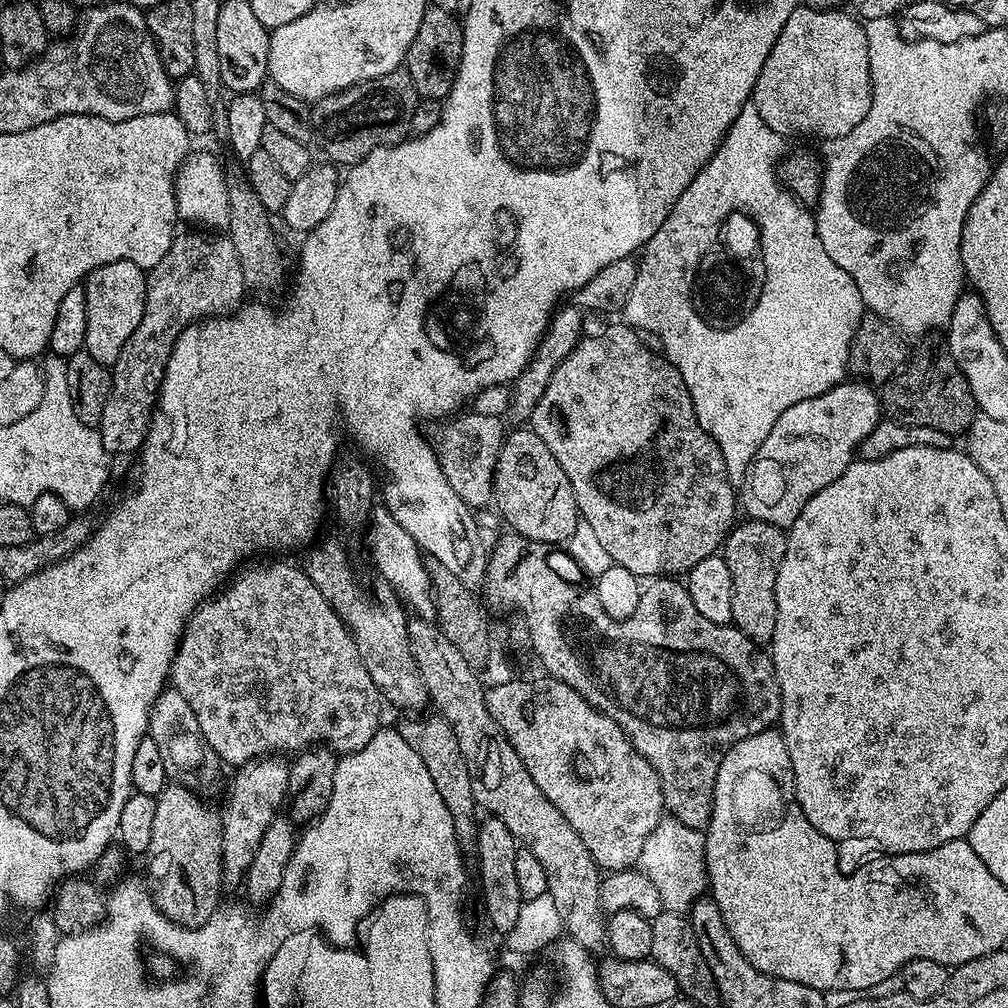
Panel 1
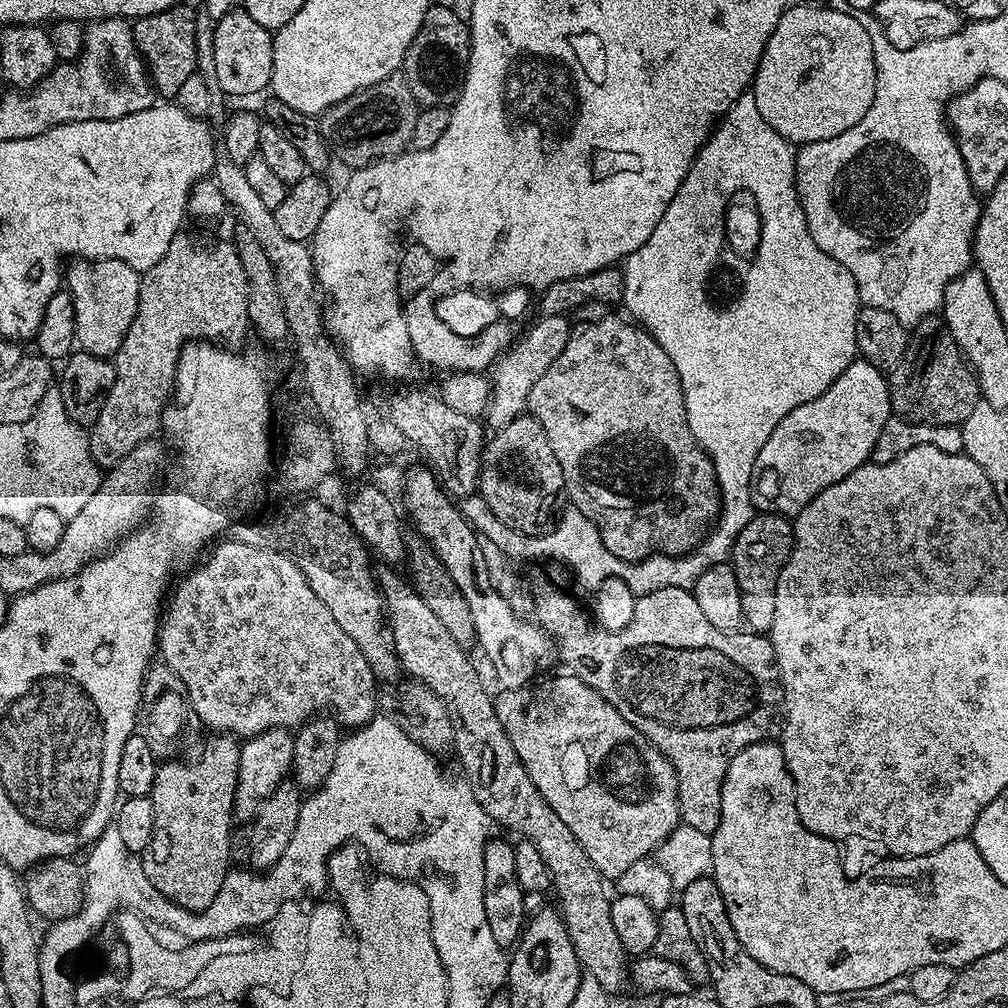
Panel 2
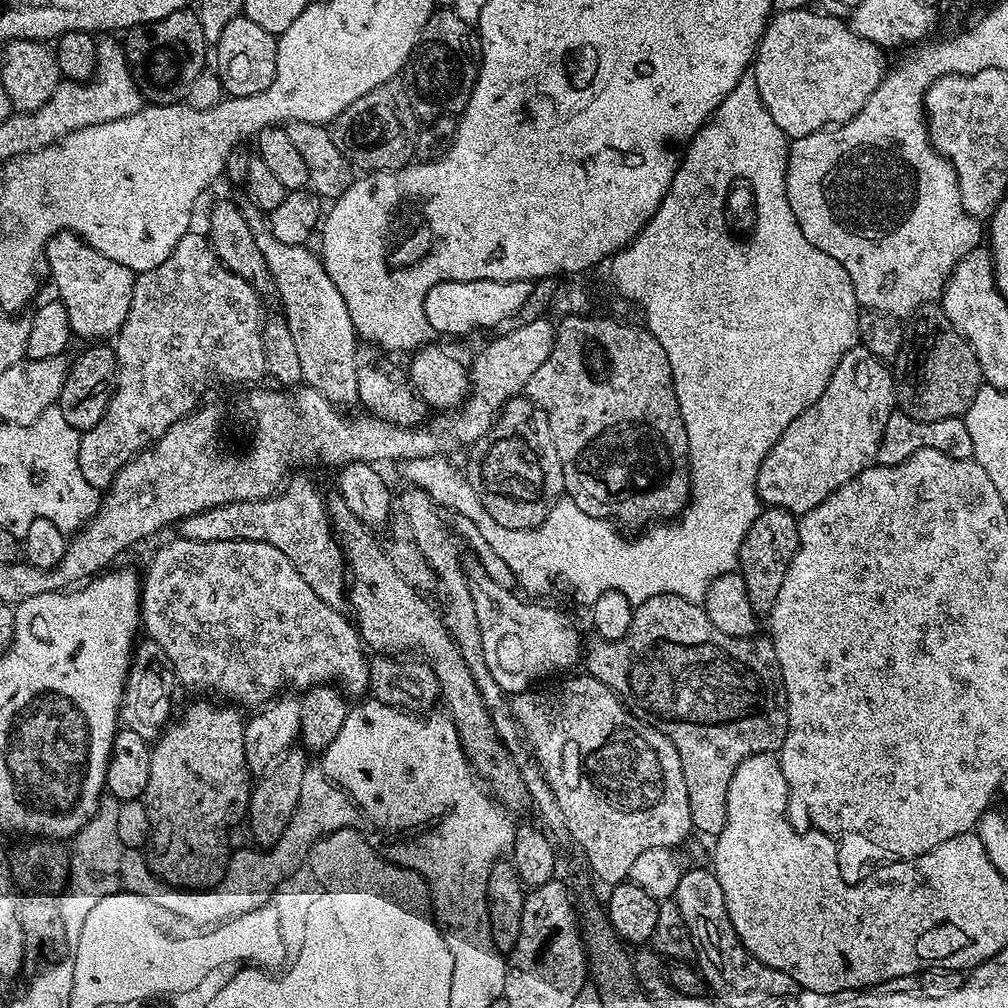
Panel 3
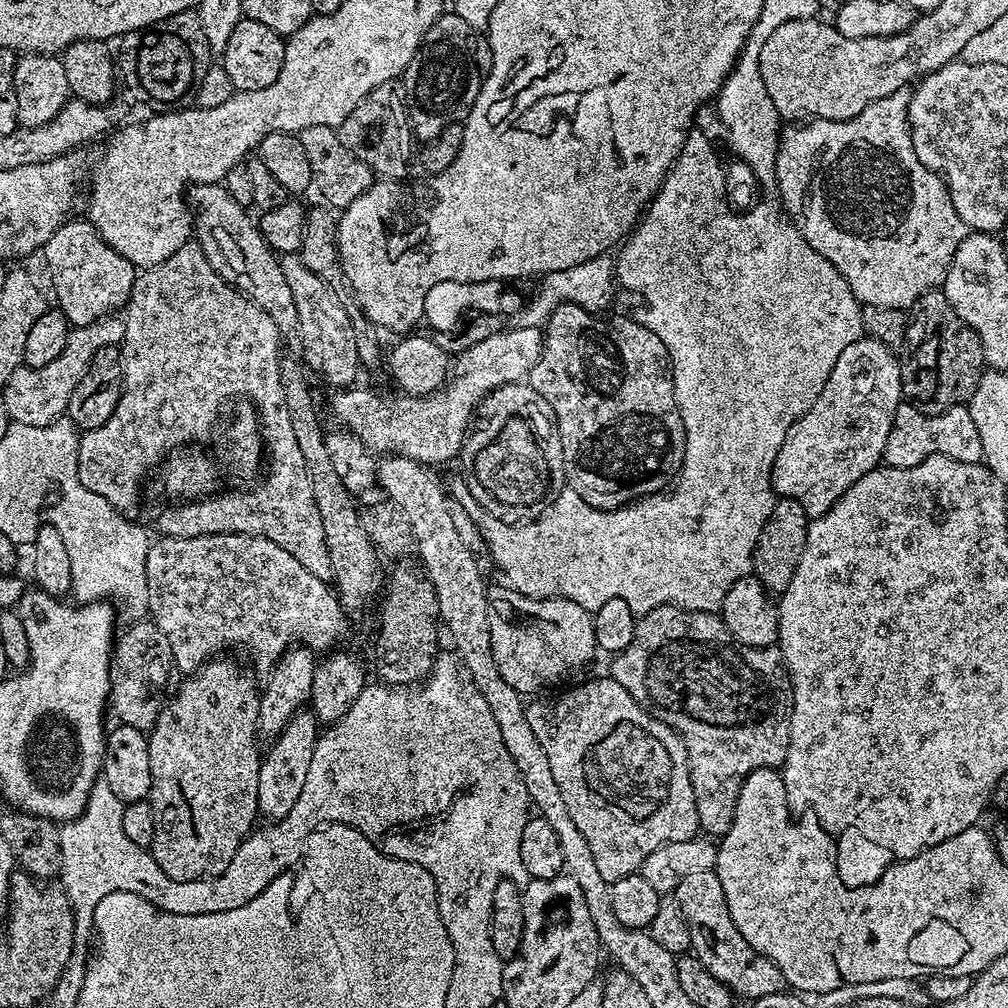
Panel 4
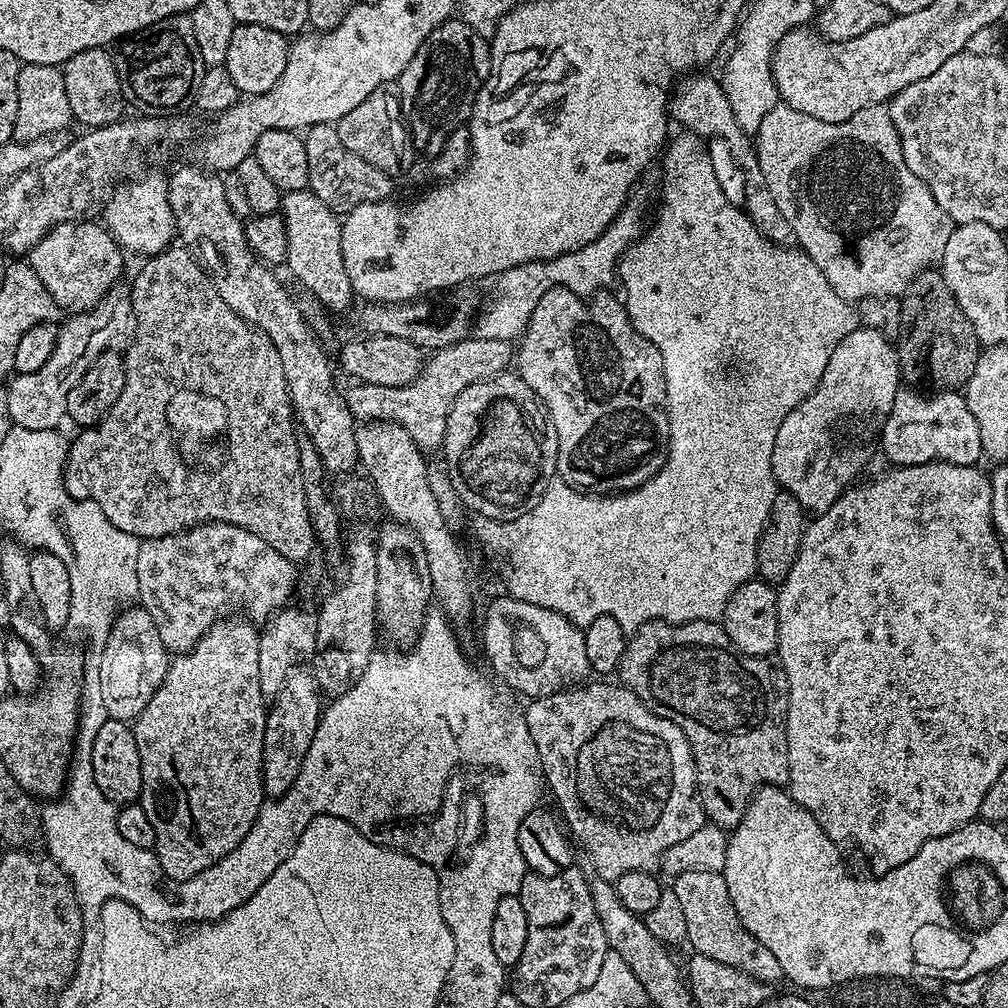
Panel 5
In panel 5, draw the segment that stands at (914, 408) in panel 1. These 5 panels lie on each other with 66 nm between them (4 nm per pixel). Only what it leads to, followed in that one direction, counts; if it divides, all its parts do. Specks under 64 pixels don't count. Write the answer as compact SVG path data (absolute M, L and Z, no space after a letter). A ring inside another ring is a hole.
M943 271L919 272L904 292L900 300L900 309L903 332L898 340L898 355L903 383L917 390L927 390L932 394L963 389L970 374L974 374L974 366L978 366L982 345L974 334L974 326L970 326L966 314L962 314L950 286L946 286Z

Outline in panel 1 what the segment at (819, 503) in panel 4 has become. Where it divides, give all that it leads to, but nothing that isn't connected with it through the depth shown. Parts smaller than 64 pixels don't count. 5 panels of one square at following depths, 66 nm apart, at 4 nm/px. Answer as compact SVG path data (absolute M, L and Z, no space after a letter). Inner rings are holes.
M848 383L835 384L822 394L794 402L794 406L782 410L782 418L766 434L766 442L758 446L758 454L754 454L738 488L739 503L751 519L770 522L785 530L791 528L798 514L802 514L802 506L852 465L866 434L880 424L882 405L871 383Z

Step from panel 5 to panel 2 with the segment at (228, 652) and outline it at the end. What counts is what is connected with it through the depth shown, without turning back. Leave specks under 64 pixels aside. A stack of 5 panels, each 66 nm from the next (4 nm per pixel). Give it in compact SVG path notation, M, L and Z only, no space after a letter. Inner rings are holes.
M212 734L209 737L193 760L172 758L157 767L151 795L154 834L147 852L142 856L146 878L150 878L154 890L158 890L188 914L204 912L212 905L214 898L222 890L222 882L228 877L228 859L232 856L232 803L236 794L240 744L237 737L227 734Z

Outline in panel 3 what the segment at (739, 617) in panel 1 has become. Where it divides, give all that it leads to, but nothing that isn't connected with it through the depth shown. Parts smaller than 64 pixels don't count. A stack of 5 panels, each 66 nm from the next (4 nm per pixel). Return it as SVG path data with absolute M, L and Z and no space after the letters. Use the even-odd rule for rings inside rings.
M765 507L742 542L738 571L746 582L750 606L754 606L758 614L771 613L774 598L778 598L778 590L782 586L782 578L786 578L786 570L798 550L799 529L800 521L795 512L788 512L784 508Z

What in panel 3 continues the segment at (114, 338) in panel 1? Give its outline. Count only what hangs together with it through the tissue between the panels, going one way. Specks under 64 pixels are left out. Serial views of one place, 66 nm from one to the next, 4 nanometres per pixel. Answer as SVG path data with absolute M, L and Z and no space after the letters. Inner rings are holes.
M69 231L53 236L46 251L50 280L56 283L55 295L70 314L73 337L88 340L84 342L104 342L115 337L126 322L126 314L130 314L137 273L122 266L122 262L114 262L114 258L106 258L106 254Z

